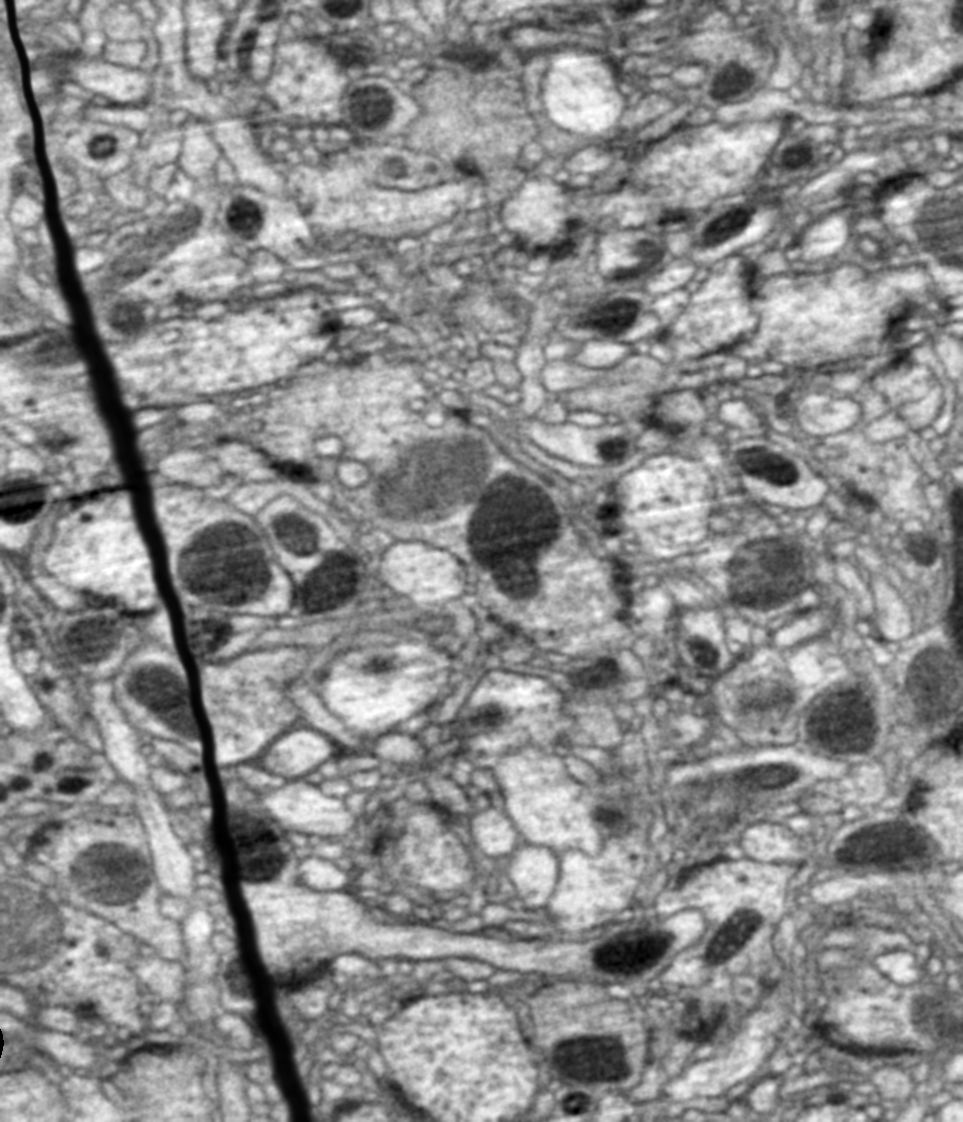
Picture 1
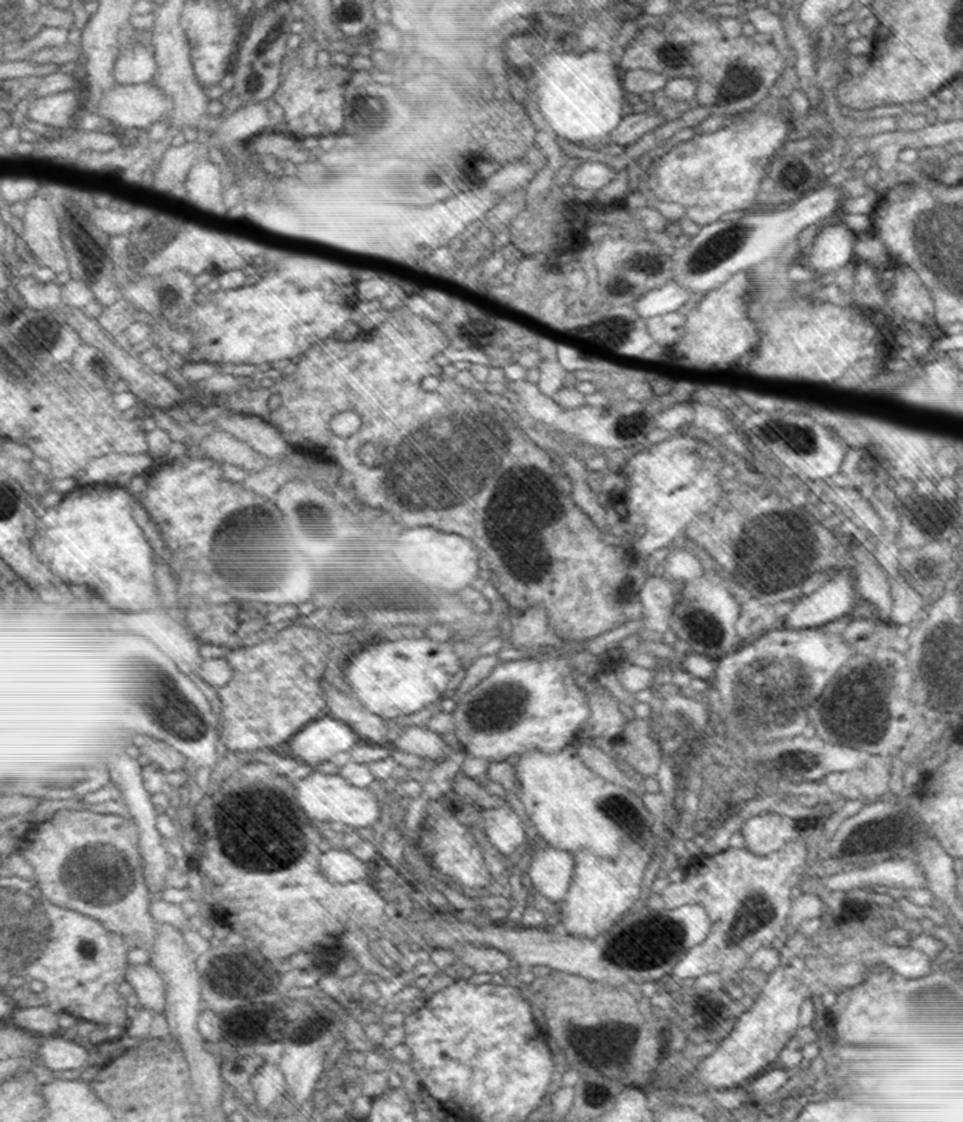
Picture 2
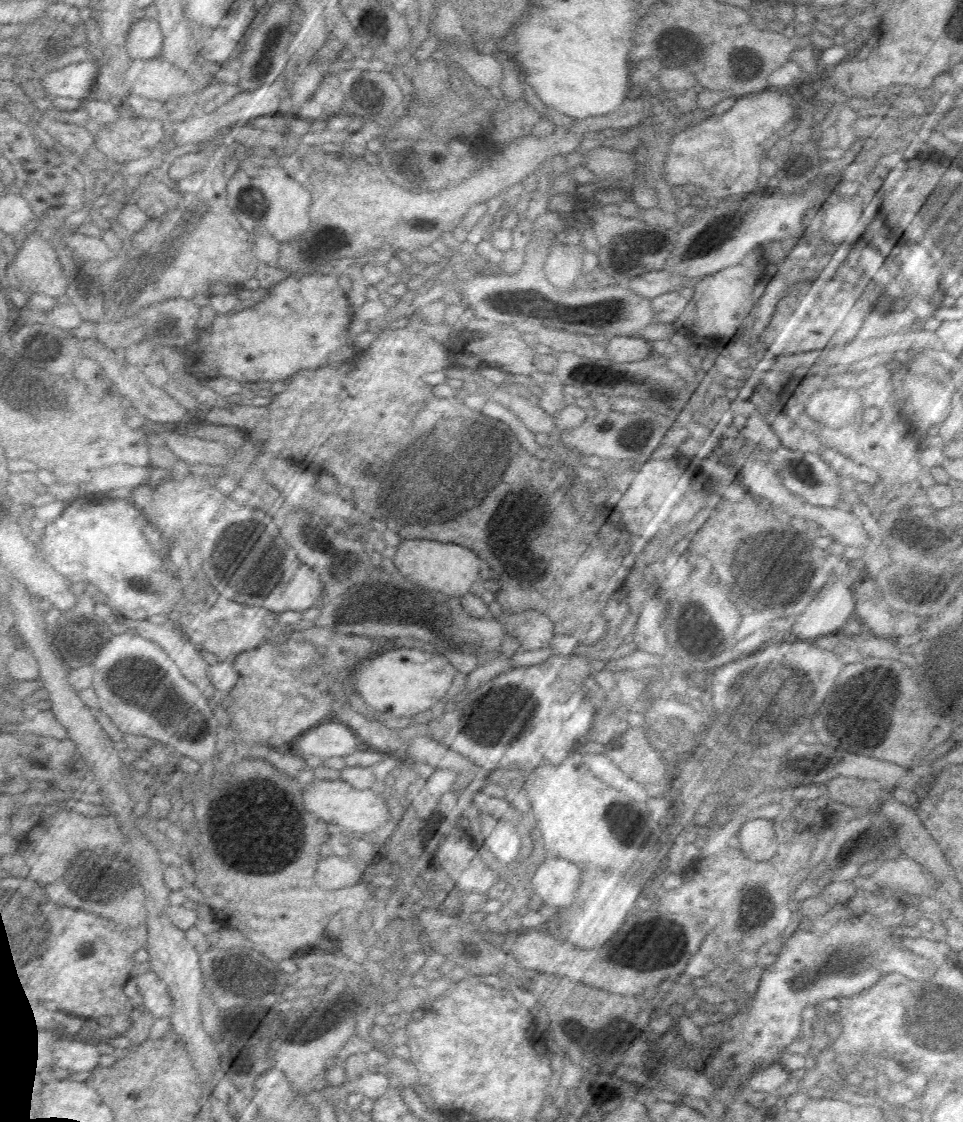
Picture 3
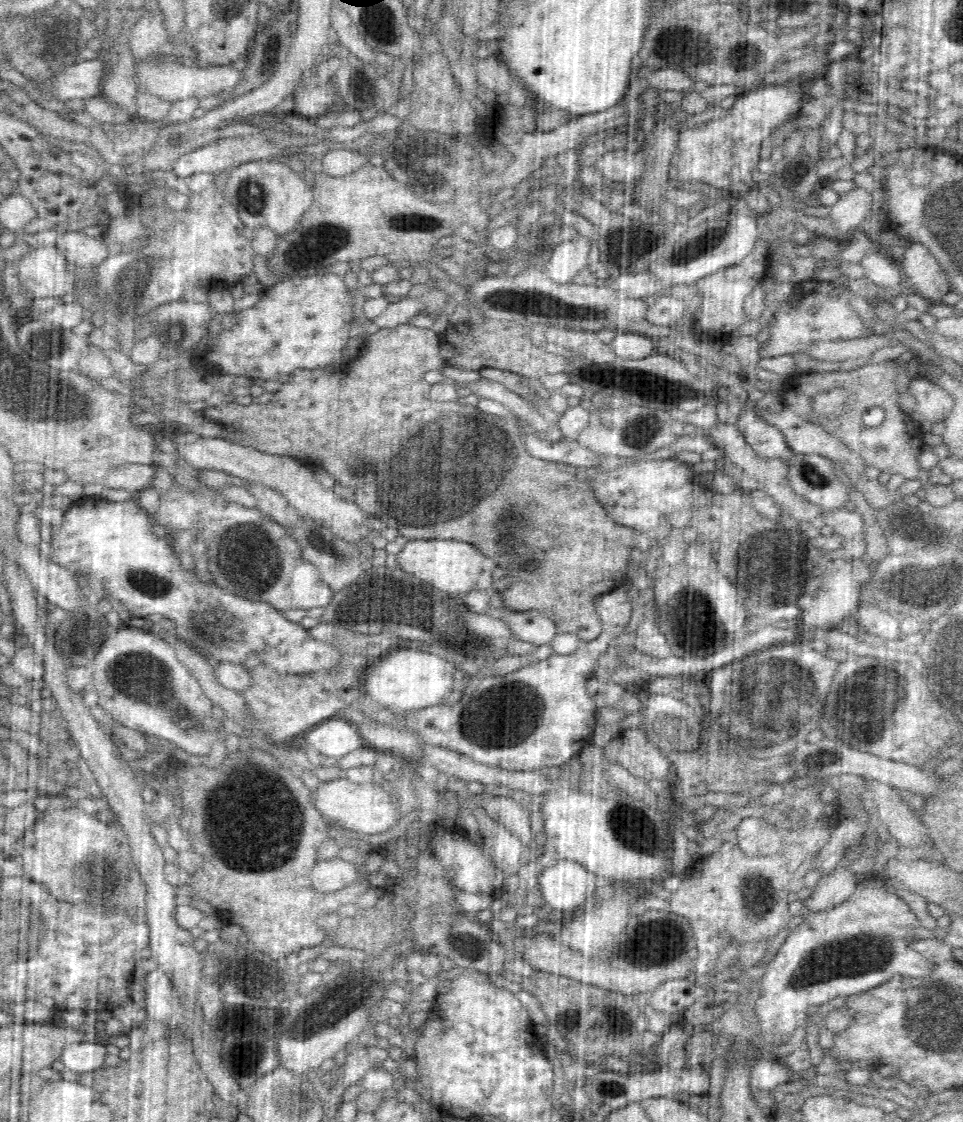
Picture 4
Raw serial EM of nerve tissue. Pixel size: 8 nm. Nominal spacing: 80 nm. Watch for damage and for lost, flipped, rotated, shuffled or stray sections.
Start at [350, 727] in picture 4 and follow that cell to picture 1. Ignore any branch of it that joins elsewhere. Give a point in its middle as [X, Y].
[292, 756]

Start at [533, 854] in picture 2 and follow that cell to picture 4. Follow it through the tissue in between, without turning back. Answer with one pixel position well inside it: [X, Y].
[567, 886]

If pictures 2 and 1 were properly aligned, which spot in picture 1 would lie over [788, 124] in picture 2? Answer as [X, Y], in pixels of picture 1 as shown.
[789, 113]

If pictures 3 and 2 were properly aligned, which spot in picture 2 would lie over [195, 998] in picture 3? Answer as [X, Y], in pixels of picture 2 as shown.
[195, 996]

